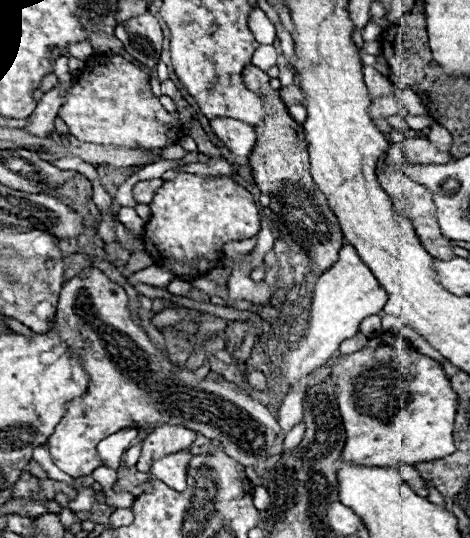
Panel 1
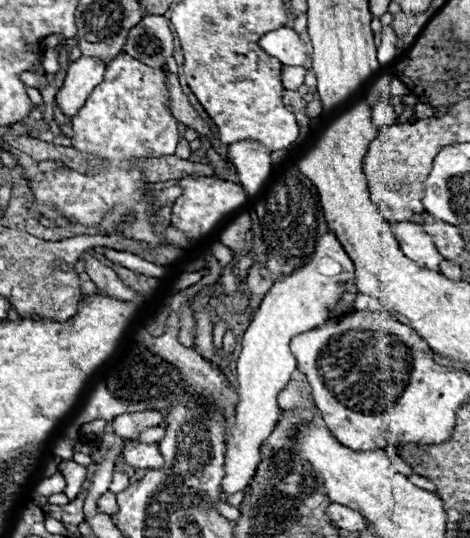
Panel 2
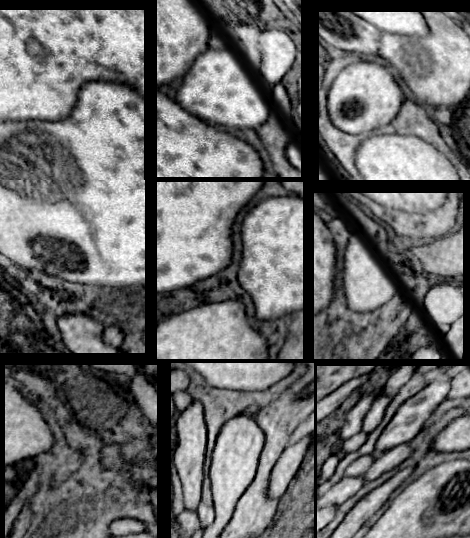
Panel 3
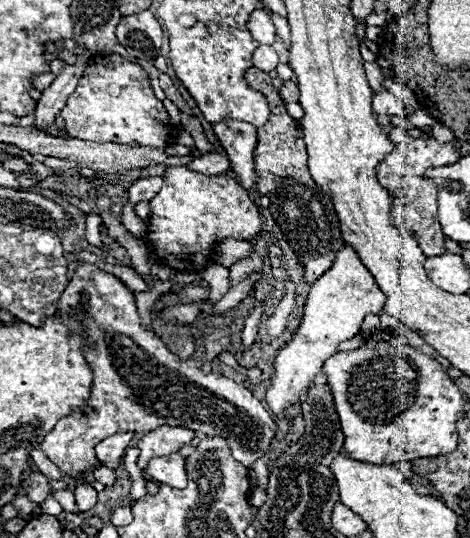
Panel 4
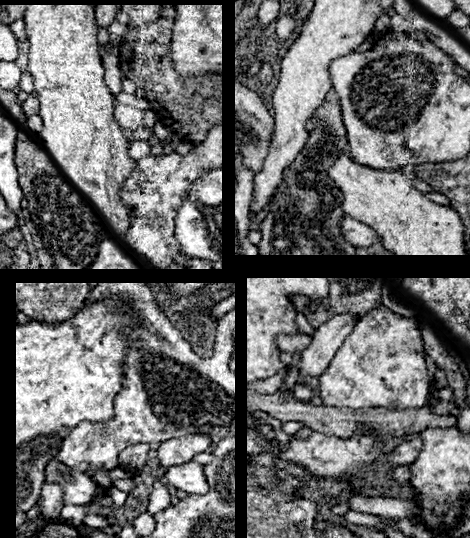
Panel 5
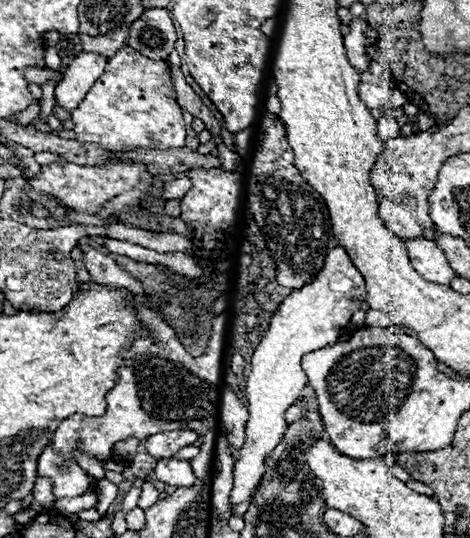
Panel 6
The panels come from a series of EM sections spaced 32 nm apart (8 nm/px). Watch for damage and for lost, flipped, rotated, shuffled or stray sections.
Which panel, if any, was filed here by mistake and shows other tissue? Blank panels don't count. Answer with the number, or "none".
3

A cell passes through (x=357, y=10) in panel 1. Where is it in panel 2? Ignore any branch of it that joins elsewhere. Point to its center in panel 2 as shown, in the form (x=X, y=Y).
(x=379, y=0)

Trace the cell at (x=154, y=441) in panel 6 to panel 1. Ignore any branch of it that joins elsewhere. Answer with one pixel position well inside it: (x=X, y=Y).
(x=165, y=439)

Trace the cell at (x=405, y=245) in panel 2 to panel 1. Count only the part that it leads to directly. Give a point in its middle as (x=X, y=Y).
(x=460, y=277)

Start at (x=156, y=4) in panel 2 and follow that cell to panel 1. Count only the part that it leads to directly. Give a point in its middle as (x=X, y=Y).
(x=127, y=9)

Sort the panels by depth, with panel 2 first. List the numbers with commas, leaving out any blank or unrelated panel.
2, 6, 5, 4, 1

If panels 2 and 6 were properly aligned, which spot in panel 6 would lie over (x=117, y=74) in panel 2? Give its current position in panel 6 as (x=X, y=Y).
(x=119, y=67)

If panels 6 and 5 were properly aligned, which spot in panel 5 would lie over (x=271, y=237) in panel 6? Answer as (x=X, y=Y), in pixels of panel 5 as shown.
(x=44, y=235)

